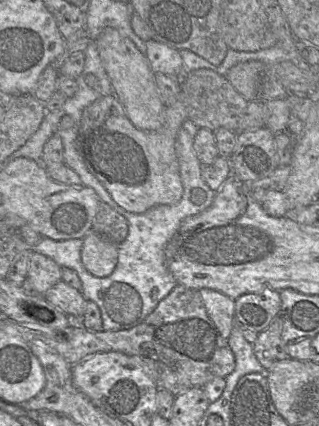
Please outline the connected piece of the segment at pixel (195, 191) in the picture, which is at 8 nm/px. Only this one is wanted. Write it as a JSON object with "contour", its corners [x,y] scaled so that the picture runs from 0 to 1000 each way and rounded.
{"contour":[[[567,298],[552,326],[552,364],[574,458],[552,479],[489,481],[442,502],[389,493],[404,540],[398,556],[370,575],[367,620],[342,648],[298,650],[263,627],[254,610],[260,561],[166,563],[135,556],[103,580],[103,589],[160,606],[188,627],[241,641],[257,664],[251,685],[313,725],[323,777],[376,777],[433,763],[558,667],[520,624],[517,580],[571,521],[652,488],[677,455],[630,413],[633,385],[611,362],[605,333],[608,317]]]}

